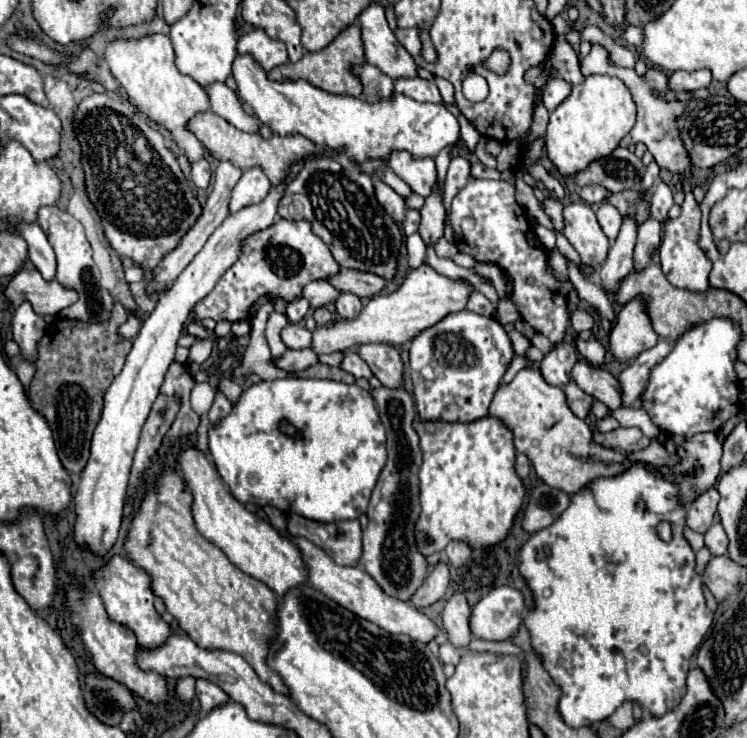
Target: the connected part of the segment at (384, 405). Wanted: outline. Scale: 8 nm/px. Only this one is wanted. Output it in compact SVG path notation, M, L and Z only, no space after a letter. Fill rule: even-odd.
M378 388L374 390L374 400L382 424L388 436L388 460L380 472L378 484L372 492L368 504L370 524L364 530L364 552L360 558L360 566L380 584L380 588L398 600L408 600L416 588L420 588L426 572L428 562L416 548L414 528L420 518L420 480L418 472L422 466L422 450L420 438L412 428L414 422L414 402L406 390L390 390Z

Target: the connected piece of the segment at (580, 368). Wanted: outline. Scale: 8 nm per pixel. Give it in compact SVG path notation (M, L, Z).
M580 360L572 370L572 378L584 392L588 392L592 398L604 402L610 410L616 410L622 406L620 382L604 368L598 368L598 366L592 366L592 364Z

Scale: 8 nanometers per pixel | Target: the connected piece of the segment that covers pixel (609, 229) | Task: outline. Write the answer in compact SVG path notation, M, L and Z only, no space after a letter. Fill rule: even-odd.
M602 202L600 208L598 208L598 212L596 212L596 216L598 216L598 222L600 222L604 234L608 236L608 240L614 242L616 236L618 236L618 232L620 232L620 226L622 226L620 212L612 204Z

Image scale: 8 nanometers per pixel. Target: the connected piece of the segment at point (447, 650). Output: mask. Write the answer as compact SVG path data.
M446 642L446 644L442 644L440 646L440 660L444 662L444 664L458 664L460 662L460 652L458 652L458 648L454 648L450 642Z

